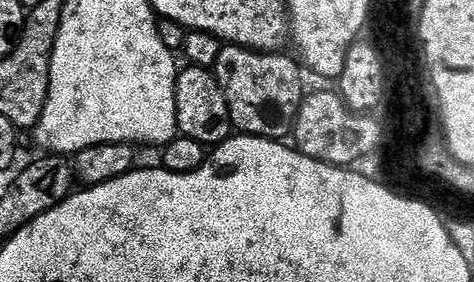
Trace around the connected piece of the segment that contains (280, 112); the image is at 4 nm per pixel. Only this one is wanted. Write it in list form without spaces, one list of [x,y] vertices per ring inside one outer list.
[[[223,45],[220,60],[216,60],[212,69],[228,100],[228,112],[237,133],[275,140],[286,140],[293,135],[304,97],[304,70],[288,55],[286,52],[263,52],[250,50],[247,46]]]

